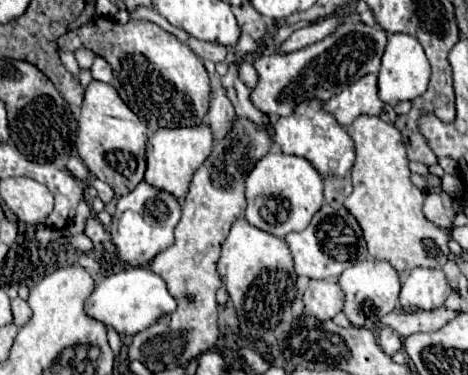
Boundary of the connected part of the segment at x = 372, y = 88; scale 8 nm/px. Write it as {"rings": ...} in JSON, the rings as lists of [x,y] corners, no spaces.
{"rings":[[[367,74],[335,98],[325,102],[325,110],[331,112],[343,126],[349,126],[359,114],[379,116],[383,102],[377,94],[377,74]]]}

